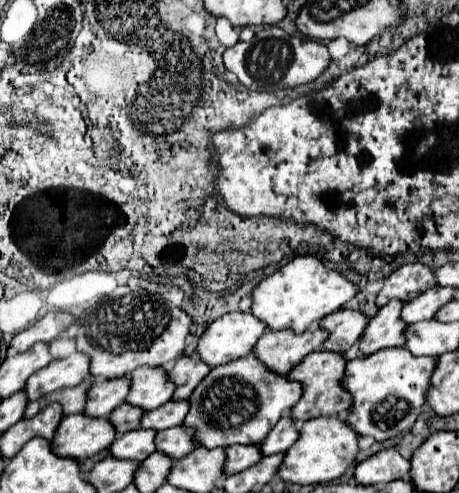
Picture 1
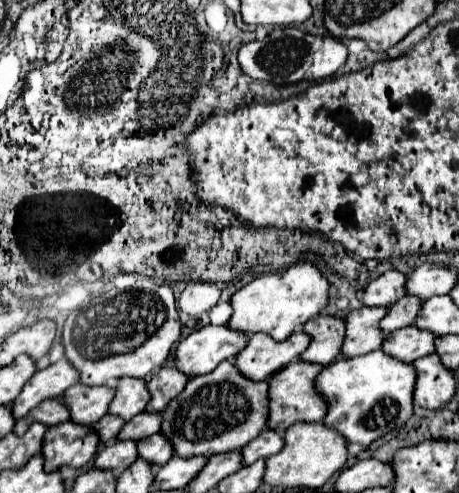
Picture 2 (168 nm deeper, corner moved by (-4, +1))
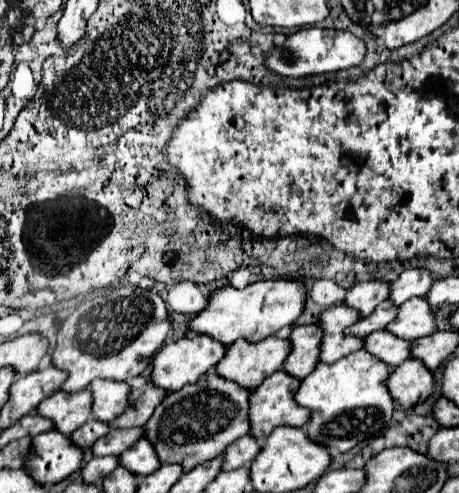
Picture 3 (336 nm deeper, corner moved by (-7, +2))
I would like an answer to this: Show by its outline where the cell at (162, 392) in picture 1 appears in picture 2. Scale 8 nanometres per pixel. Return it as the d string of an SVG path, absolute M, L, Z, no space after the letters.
M120 378L114 384L114 398L108 406L108 412L120 416L122 420L130 420L140 414L148 404L148 388L146 382L140 378Z

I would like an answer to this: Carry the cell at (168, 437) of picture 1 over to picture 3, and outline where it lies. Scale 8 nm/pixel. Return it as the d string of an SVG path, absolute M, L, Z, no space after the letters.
M139 439L131 449L123 451L119 459L121 459L123 467L127 467L129 471L133 471L139 477L151 475L153 471L157 471L161 467L155 447L145 439Z

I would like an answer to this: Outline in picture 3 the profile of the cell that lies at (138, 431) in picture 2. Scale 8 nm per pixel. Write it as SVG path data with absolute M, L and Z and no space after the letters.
M131 427L131 429L111 429L105 437L95 441L93 455L103 457L103 455L121 455L125 449L135 445L135 441L143 439L145 427Z

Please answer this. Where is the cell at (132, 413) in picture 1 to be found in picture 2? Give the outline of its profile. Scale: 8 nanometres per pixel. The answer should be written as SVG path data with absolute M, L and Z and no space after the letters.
M106 414L104 418L100 418L100 422L92 424L92 430L98 434L98 438L102 442L108 442L112 438L116 438L116 434L120 432L120 426L124 426L122 418L116 418L112 414Z

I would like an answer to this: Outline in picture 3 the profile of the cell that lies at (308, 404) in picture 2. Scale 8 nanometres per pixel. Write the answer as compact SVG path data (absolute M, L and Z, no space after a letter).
M277 371L273 375L269 375L253 393L251 393L251 433L259 439L269 437L271 431L279 425L291 425L291 427L303 427L309 419L311 419L311 411L297 405L295 401L295 393L301 385L299 377L289 375L287 371Z

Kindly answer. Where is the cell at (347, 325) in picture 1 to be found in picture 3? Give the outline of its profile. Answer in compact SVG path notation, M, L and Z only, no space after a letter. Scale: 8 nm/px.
M299 325L291 333L291 355L285 361L285 371L295 377L307 377L319 363L323 329L315 325Z

